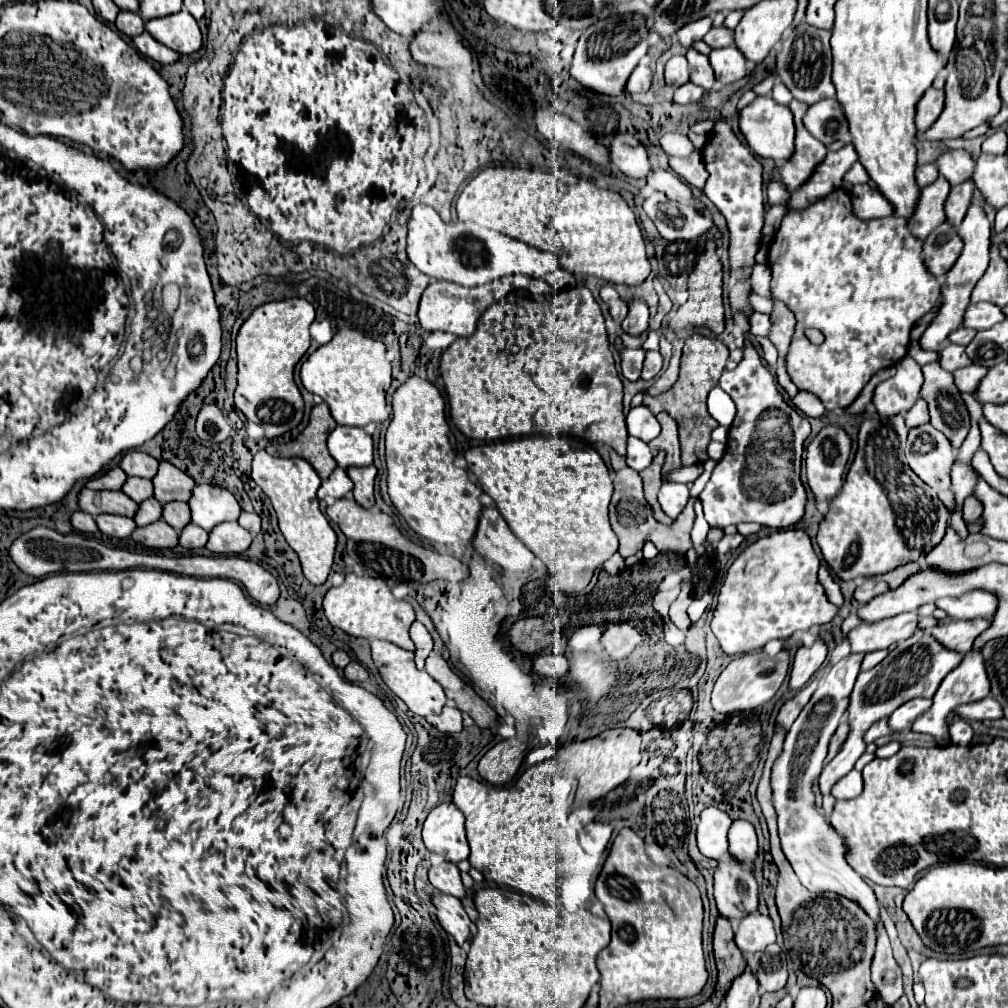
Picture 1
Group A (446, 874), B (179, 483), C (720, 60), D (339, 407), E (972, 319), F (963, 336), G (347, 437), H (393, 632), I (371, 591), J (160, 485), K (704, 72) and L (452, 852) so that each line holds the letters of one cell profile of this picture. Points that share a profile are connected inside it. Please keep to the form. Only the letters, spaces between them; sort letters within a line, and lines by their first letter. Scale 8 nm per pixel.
A
B J
C
D
E
F
G
H I
K
L

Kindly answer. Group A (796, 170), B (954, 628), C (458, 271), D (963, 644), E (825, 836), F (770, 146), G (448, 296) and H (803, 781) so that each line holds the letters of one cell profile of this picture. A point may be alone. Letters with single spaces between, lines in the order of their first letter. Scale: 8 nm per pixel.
A
B D
C
E H
F
G

